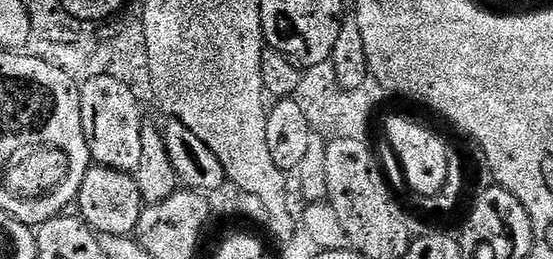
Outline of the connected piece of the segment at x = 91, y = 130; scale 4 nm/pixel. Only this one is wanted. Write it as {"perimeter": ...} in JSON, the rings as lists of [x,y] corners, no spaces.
{"perimeter":[[[96,76],[83,80],[79,88],[82,129],[92,154],[92,163],[115,171],[135,172],[142,161],[142,129],[145,120],[140,120],[142,104],[136,99],[131,86],[110,76]]]}

